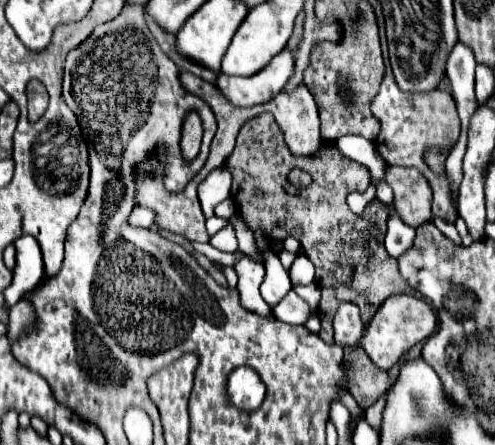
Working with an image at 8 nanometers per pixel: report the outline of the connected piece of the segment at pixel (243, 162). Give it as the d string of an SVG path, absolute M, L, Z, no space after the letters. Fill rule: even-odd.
M261 113L259 117L247 121L239 131L237 145L225 166L233 178L231 195L235 207L247 225L251 229L265 231L265 237L271 241L283 241L291 235L297 237L305 255L313 261L317 269L315 283L321 289L321 303L317 311L317 317L321 319L319 337L325 343L334 343L331 319L341 303L349 301L359 305L366 327L371 315L387 297L397 293L415 295L409 283L399 275L397 261L387 255L383 245L387 231L387 207L379 201L371 201L361 215L355 215L345 203L349 193L363 193L369 185L369 175L363 165L347 159L333 145L321 145L315 155L293 155L273 115ZM297 165L305 165L305 173L313 175L313 189L301 191L289 183L287 191L287 175ZM251 213L255 215L255 223L251 223ZM357 259L363 259L363 267Z

